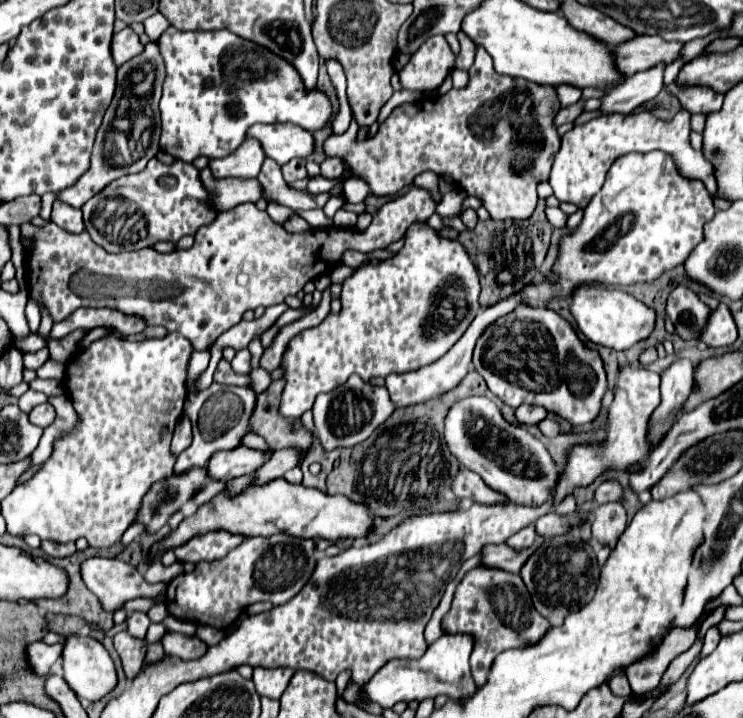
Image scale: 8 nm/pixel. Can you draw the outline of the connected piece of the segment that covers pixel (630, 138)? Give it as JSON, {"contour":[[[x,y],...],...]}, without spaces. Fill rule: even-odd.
{"contour":[[[682,108],[671,120],[663,122],[649,112],[639,114],[613,114],[613,116],[599,116],[589,120],[587,124],[575,126],[561,138],[561,148],[555,154],[555,162],[551,168],[549,184],[553,188],[553,194],[559,202],[573,202],[579,208],[585,208],[589,200],[601,190],[601,184],[605,182],[605,176],[611,168],[611,164],[629,152],[651,152],[651,150],[663,150],[677,160],[677,168],[681,168],[683,176],[701,180],[709,194],[715,198],[715,206],[721,210],[717,194],[717,180],[715,180],[715,168],[711,162],[701,154],[695,152],[690,144],[690,113]]]}

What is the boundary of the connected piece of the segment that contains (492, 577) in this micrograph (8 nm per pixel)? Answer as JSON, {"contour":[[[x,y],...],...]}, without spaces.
{"contour":[[[473,568],[457,586],[451,610],[443,618],[445,634],[469,634],[475,640],[471,654],[471,672],[475,684],[485,684],[497,654],[509,648],[525,648],[537,644],[551,624],[533,608],[531,596],[519,574],[509,574],[491,568]]]}

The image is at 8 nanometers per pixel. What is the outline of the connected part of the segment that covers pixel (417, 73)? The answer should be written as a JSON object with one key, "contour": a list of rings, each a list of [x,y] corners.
{"contour":[[[431,36],[411,56],[409,64],[399,72],[399,82],[407,90],[435,90],[443,84],[453,66],[455,54],[451,52],[445,36]]]}

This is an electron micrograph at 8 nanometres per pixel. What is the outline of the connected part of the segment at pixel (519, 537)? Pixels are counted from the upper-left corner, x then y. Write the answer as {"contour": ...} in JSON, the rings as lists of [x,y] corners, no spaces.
{"contour":[[[525,526],[521,532],[513,534],[509,540],[507,540],[507,546],[513,548],[515,552],[521,552],[521,550],[527,550],[529,546],[533,546],[537,534],[533,532],[533,526]]]}

